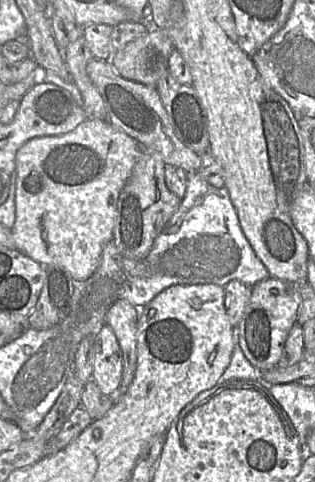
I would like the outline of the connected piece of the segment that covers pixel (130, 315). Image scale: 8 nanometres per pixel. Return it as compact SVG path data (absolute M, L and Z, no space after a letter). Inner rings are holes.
M126 300L113 304L105 316L105 325L113 330L123 353L123 376L118 387L119 396L128 390L136 370L138 319L139 309Z

